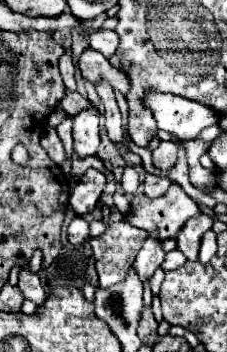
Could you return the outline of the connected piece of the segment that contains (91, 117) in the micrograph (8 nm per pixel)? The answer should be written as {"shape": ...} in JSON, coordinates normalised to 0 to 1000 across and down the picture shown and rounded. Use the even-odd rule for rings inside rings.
{"shape":[[[396,307],[326,330],[326,364],[317,364],[317,392],[326,392],[326,432],[344,449],[414,443],[441,409],[441,381],[432,381],[432,313]]]}

